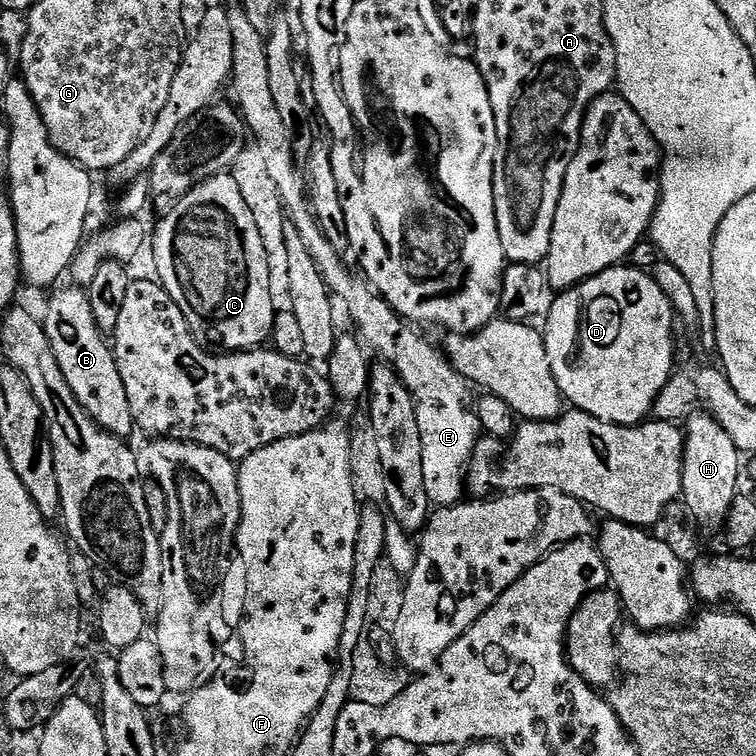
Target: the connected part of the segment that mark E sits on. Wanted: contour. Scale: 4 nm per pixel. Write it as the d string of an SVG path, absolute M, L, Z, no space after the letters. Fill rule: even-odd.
M420 402L416 405L416 417L418 418L418 430L422 434L424 441L422 442L422 478L426 478L426 494L428 495L429 501L433 505L441 508L448 508L452 504L459 504L465 499L466 496L466 469L472 458L472 451L476 449L477 440L481 439L482 429L480 421L477 419L477 413L470 410L470 412L459 412L461 409L456 406L448 406L443 410L436 410L440 412L432 412L433 405L428 402Z

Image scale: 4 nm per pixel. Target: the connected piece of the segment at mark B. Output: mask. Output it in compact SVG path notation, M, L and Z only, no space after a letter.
M76 288L58 293L49 302L48 313L42 316L44 329L54 350L54 358L58 358L58 366L62 366L62 374L66 374L70 390L74 390L74 398L78 398L92 421L107 432L128 438L134 432L132 407L126 394L126 386L122 382L122 374L118 374L113 345L104 341L107 339L94 318L89 293Z

